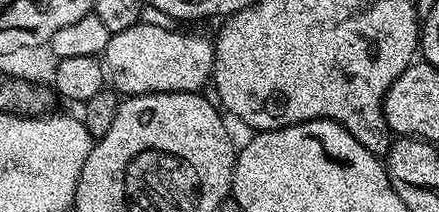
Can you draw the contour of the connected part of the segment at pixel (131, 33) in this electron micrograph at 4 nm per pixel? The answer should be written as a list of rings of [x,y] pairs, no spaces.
[[[139,23],[119,33],[111,33],[104,54],[109,84],[119,94],[197,93],[207,88],[214,76],[214,44],[198,33],[177,33],[162,25]]]

